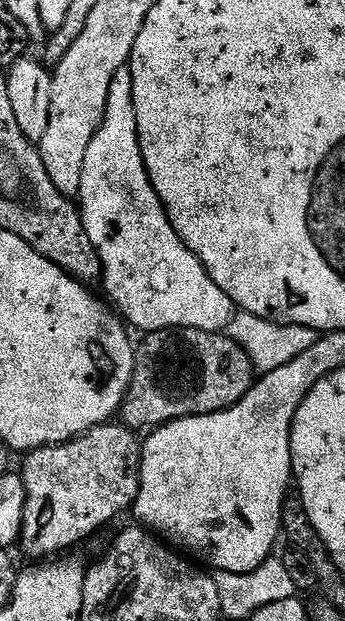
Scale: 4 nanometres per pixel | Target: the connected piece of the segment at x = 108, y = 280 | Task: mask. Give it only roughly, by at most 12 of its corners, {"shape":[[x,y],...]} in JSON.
{"shape":[[112,77],[76,199],[114,310],[222,333],[234,302],[184,245]]}

